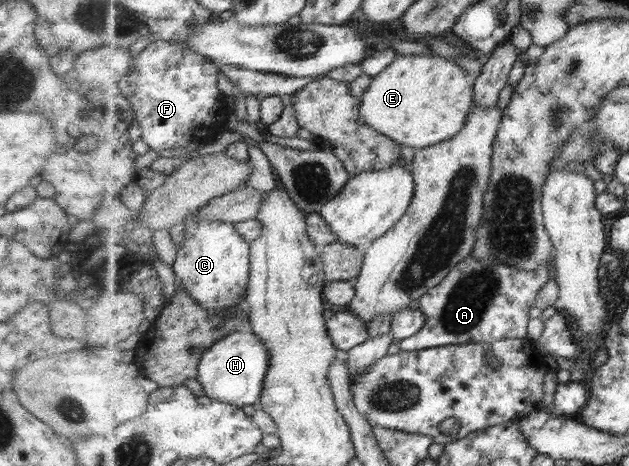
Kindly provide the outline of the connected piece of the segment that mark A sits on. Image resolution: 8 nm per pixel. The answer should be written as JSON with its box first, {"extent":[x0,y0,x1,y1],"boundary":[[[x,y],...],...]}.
{"extent":[400,256,551,350],"boundary":[[[470,256],[457,264],[446,280],[419,298],[419,309],[425,312],[427,323],[417,335],[400,341],[401,350],[527,338],[529,311],[535,307],[539,289],[549,280],[551,271],[546,266],[539,266],[537,271],[524,271],[509,264],[485,264]]]}

